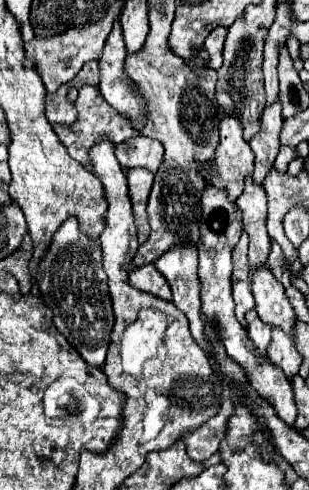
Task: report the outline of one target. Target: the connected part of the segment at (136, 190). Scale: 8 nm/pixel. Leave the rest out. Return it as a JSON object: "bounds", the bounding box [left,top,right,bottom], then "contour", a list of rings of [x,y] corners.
{"bounds":[127,167,153,223],"contour":[[[137,167],[137,169],[129,169],[127,173],[127,183],[129,183],[129,195],[133,201],[133,211],[135,211],[135,219],[139,223],[147,223],[147,197],[153,185],[153,173],[149,169]]]}

